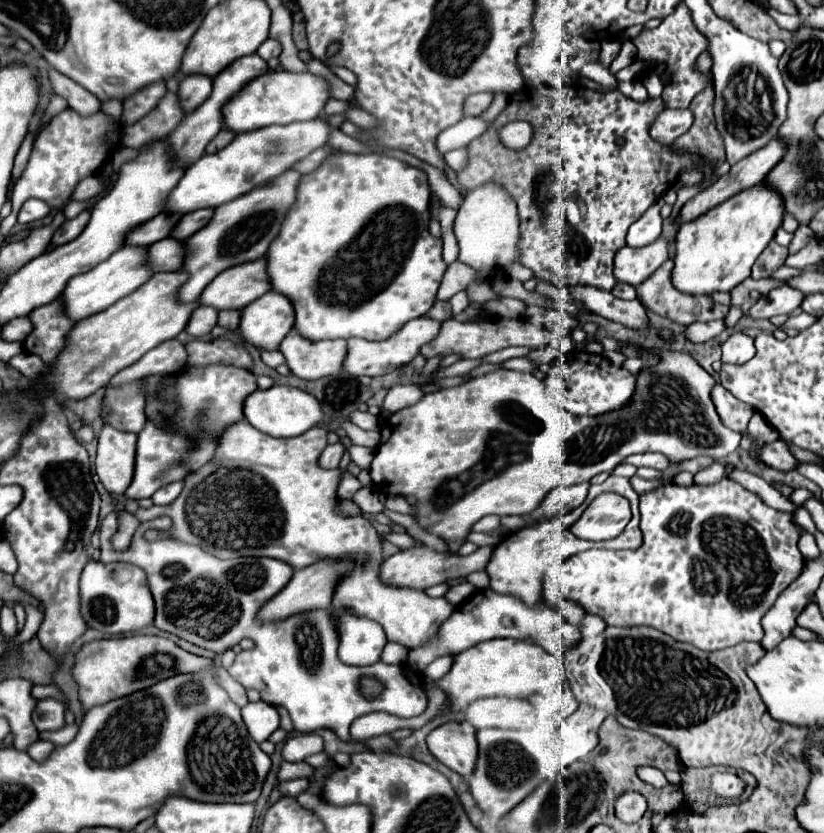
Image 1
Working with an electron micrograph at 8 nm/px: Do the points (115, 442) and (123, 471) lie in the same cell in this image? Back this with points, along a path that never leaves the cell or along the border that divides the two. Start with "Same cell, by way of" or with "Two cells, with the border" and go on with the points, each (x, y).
Same cell, by way of (129, 453)

